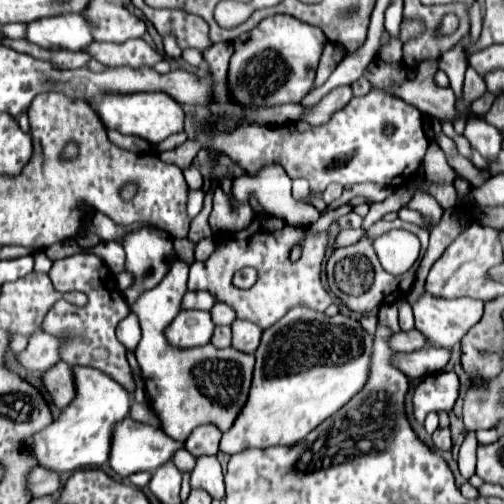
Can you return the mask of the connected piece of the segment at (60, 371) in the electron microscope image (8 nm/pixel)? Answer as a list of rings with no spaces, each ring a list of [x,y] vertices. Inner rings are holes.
[[[66,362],[54,364],[50,370],[42,374],[44,390],[50,394],[52,402],[58,408],[66,408],[74,396],[74,378],[72,378],[72,366]]]

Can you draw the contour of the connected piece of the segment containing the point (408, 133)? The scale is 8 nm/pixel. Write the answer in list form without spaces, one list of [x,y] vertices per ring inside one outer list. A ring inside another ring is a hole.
[[[374,88],[366,96],[352,98],[340,112],[334,112],[328,124],[312,126],[304,122],[292,122],[286,126],[244,126],[228,134],[216,132],[214,138],[200,134],[196,142],[186,140],[182,146],[162,152],[158,158],[180,166],[180,170],[186,170],[198,150],[214,146],[228,154],[248,174],[254,174],[266,164],[280,164],[292,180],[304,178],[310,182],[312,194],[322,194],[330,182],[338,182],[342,186],[376,182],[388,188],[398,188],[406,184],[408,170],[410,178],[418,170],[428,144],[430,142],[422,130],[420,110],[412,104],[406,104],[398,96],[392,96],[390,92],[380,92]],[[384,124],[392,124],[396,132],[392,136],[384,136]]]

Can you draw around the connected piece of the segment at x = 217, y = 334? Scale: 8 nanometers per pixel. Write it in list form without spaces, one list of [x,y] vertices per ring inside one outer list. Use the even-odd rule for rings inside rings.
[[[216,326],[210,344],[214,344],[216,348],[228,348],[230,346],[230,338],[232,338],[230,326]]]

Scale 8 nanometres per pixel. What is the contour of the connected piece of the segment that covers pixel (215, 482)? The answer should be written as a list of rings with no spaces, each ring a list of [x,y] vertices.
[[[198,456],[196,466],[192,470],[192,488],[204,488],[212,498],[224,498],[224,476],[216,456]]]

